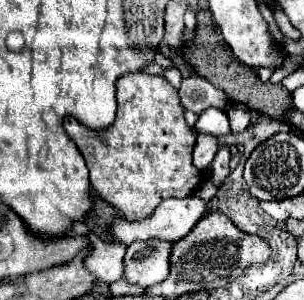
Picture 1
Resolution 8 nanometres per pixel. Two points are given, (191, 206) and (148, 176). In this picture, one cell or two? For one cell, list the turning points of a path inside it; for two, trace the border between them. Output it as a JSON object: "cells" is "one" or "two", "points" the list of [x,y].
{"cells":"two","points":[[121,215],[129,221],[148,219],[163,201],[170,198],[185,198],[192,195]]}

